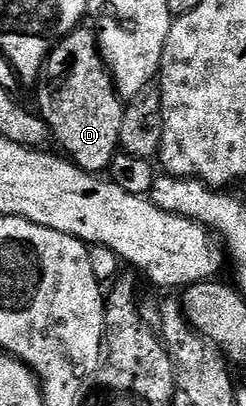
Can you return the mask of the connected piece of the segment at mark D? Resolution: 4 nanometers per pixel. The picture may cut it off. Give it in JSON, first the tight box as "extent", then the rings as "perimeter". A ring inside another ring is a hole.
{"extent":[35,25,125,172],"perimeter":[[[80,25],[47,54],[47,60],[43,62],[43,71],[39,74],[35,89],[35,95],[39,98],[38,114],[42,115],[47,122],[53,139],[63,146],[62,154],[83,171],[106,172],[110,168],[113,157],[120,154],[121,151],[119,126],[123,120],[125,103],[115,91],[115,83],[99,52],[99,40],[96,32],[90,26]]]}

